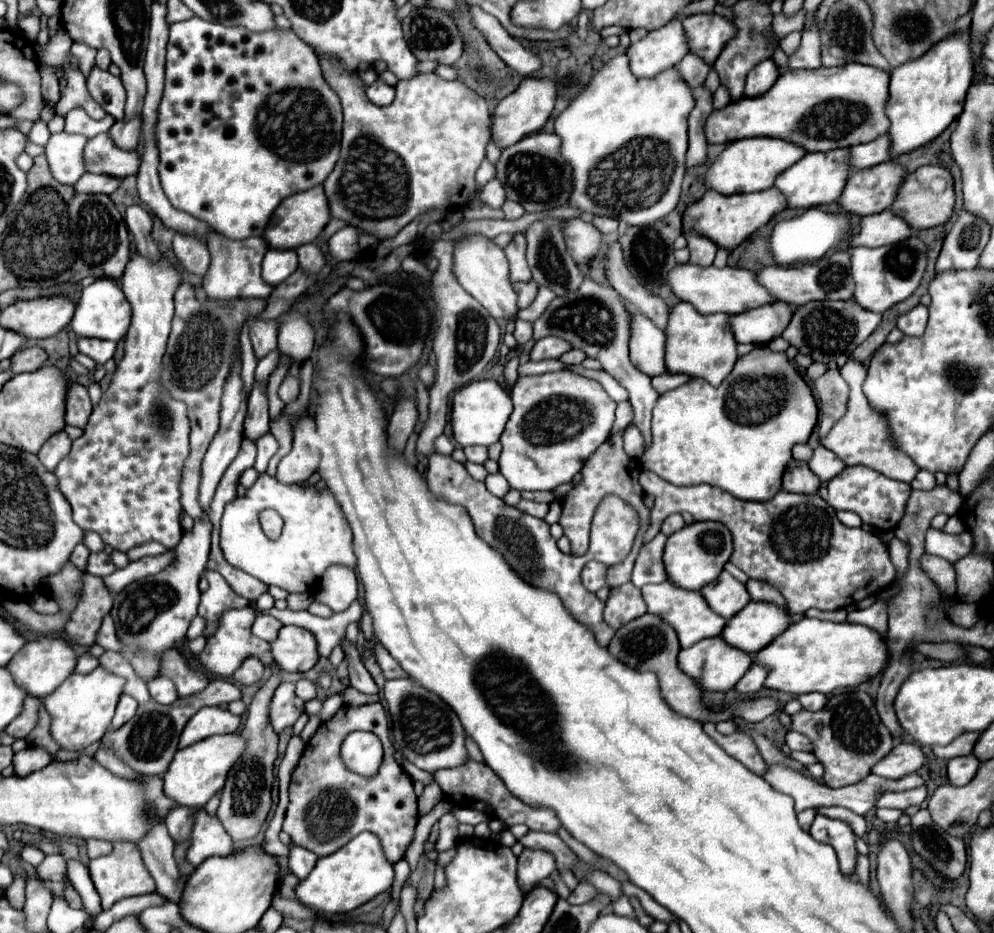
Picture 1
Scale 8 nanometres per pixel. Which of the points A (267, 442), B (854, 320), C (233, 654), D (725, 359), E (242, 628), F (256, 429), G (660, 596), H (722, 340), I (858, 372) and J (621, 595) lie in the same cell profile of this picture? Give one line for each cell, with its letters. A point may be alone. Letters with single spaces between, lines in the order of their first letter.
A
B
C E
D H
F
G
I
J

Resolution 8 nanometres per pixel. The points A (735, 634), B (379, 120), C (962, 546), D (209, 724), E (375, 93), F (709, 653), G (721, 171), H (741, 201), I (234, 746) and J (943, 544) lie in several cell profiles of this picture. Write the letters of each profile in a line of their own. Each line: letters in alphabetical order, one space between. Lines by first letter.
A
B
C J
D
E
F
G
H
I

